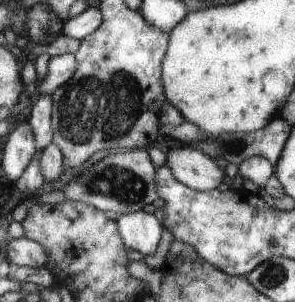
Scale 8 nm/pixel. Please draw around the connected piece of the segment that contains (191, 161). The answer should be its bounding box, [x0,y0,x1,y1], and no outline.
[164,147,226,191]

